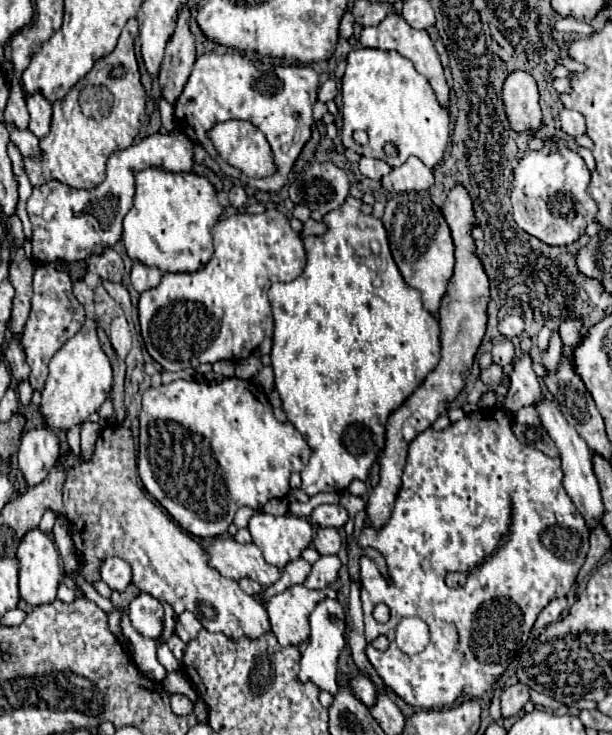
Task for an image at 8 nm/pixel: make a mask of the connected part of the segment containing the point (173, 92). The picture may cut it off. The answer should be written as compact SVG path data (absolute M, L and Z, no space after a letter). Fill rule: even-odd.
M190 6L182 10L176 22L176 30L166 44L166 54L160 66L160 92L162 98L170 104L174 104L192 72L194 60L196 60L196 50L194 50L194 34L190 30Z

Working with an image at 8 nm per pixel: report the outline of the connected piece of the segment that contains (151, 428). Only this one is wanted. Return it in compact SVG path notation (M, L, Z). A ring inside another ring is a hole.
M226 378L222 382L196 382L196 380L176 380L170 384L162 384L162 386L152 386L144 392L142 396L142 412L139 415L140 433L138 445L138 472L142 478L142 484L146 488L146 492L192 536L196 538L216 538L222 536L228 526L232 524L232 518L236 514L238 508L242 506L250 506L254 510L260 510L270 498L284 498L290 490L288 486L288 478L292 472L300 472L306 466L306 460L310 458L310 448L306 444L306 440L302 438L302 434L290 424L280 424L274 418L272 406L266 398L266 394L254 386L248 380L240 380L240 378Z

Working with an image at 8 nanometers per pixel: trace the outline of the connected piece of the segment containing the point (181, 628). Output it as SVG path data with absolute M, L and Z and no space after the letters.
M182 612L176 620L176 634L184 640L184 642L190 642L198 636L200 632L200 622L196 620L196 616L192 612Z

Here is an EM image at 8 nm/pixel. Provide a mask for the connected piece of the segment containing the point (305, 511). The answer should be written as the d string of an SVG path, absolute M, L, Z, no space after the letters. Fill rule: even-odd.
M318 494L314 498L310 498L308 502L290 502L290 512L294 516L300 516L300 518L308 518L312 514L312 510L318 506L318 504L324 504L324 502L332 502L332 504L338 504L338 494Z

